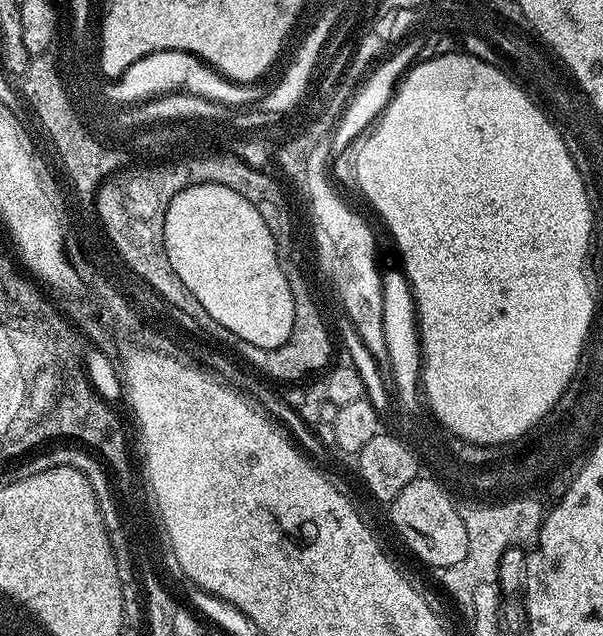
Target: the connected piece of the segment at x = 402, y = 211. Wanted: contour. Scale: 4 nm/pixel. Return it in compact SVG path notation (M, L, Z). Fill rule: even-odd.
M468 51L460 52L441 52L433 56L430 60L422 59L414 63L413 76L409 76L409 84L401 88L401 96L397 96L397 104L389 108L389 116L385 116L385 124L381 124L381 129L377 136L369 140L369 144L361 147L361 155L357 160L357 170L361 175L361 184L365 184L365 192L373 196L370 204L377 204L378 217L385 219L383 222L385 228L390 228L397 232L397 240L401 240L401 252L405 252L405 265L407 265L406 279L413 290L413 296L416 300L417 322L420 331L421 341L421 359L420 379L423 381L423 396L429 399L429 408L437 415L437 420L442 424L440 426L446 433L453 433L463 441L469 441L471 444L480 445L502 445L509 441L516 441L533 431L537 423L544 418L559 402L563 394L565 385L571 380L568 378L571 371L571 362L575 360L575 346L577 346L577 336L585 336L585 279L577 280L577 256L585 256L585 212L587 206L585 199L579 194L579 182L577 176L569 176L569 160L561 160L561 144L553 144L553 128L545 128L545 120L537 120L537 112L531 110L530 104L523 102L523 97L515 94L515 87L511 85L507 78L497 76L497 65L484 63L482 57L477 54L470 54Z

